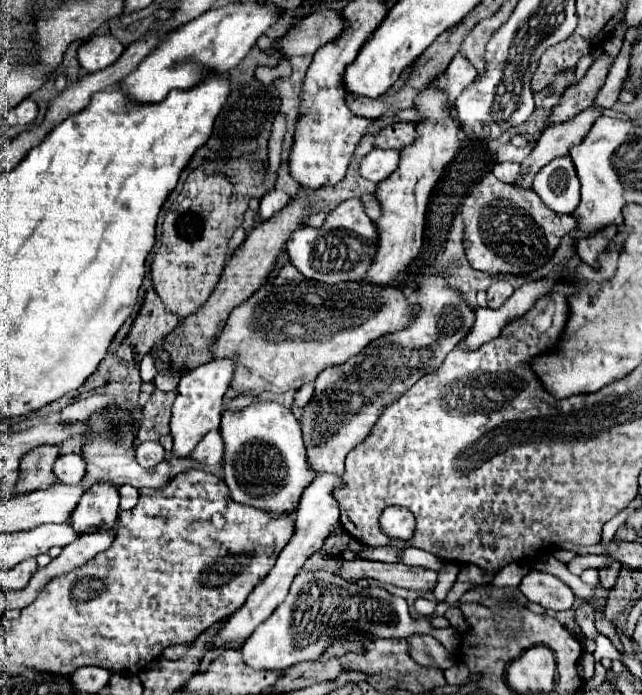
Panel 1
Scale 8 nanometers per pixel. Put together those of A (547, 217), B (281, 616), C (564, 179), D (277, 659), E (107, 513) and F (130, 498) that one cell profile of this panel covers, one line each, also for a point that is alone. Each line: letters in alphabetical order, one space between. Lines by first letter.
A
B D
C
E
F

